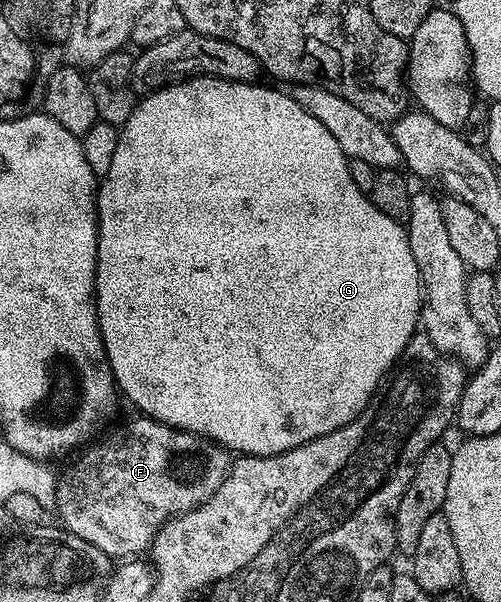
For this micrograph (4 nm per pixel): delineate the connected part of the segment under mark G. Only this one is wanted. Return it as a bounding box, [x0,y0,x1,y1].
[96,76,422,456]

